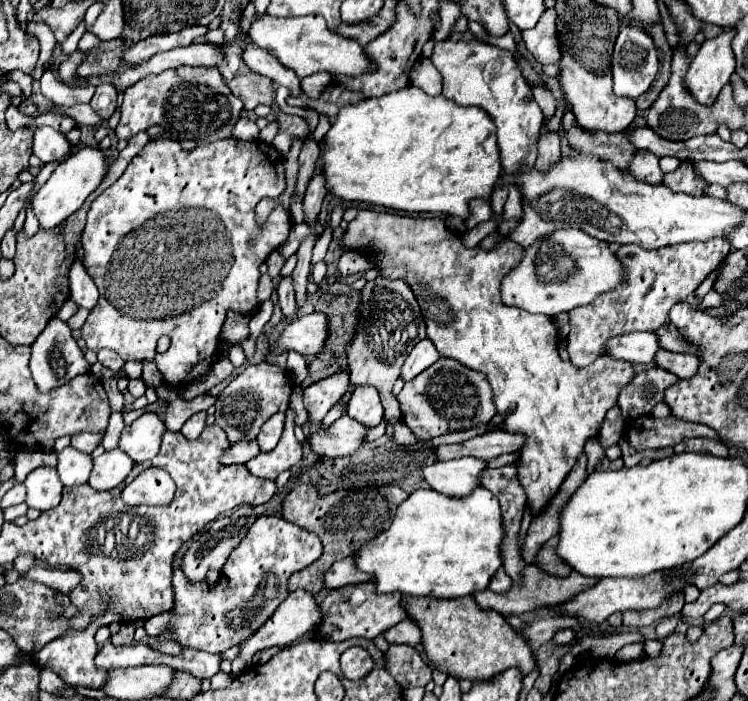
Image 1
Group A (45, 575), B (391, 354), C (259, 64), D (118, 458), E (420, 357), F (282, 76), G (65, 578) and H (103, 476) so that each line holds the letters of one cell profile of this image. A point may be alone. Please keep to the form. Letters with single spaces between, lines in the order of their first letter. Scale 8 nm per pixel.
A G
B
C F
D H
E

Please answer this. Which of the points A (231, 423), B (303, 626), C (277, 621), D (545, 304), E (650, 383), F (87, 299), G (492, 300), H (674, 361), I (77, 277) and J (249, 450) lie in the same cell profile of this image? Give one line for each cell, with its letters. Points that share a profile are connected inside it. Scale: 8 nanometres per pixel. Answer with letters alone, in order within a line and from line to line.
A
B C
D
E
F I
G
H
J

